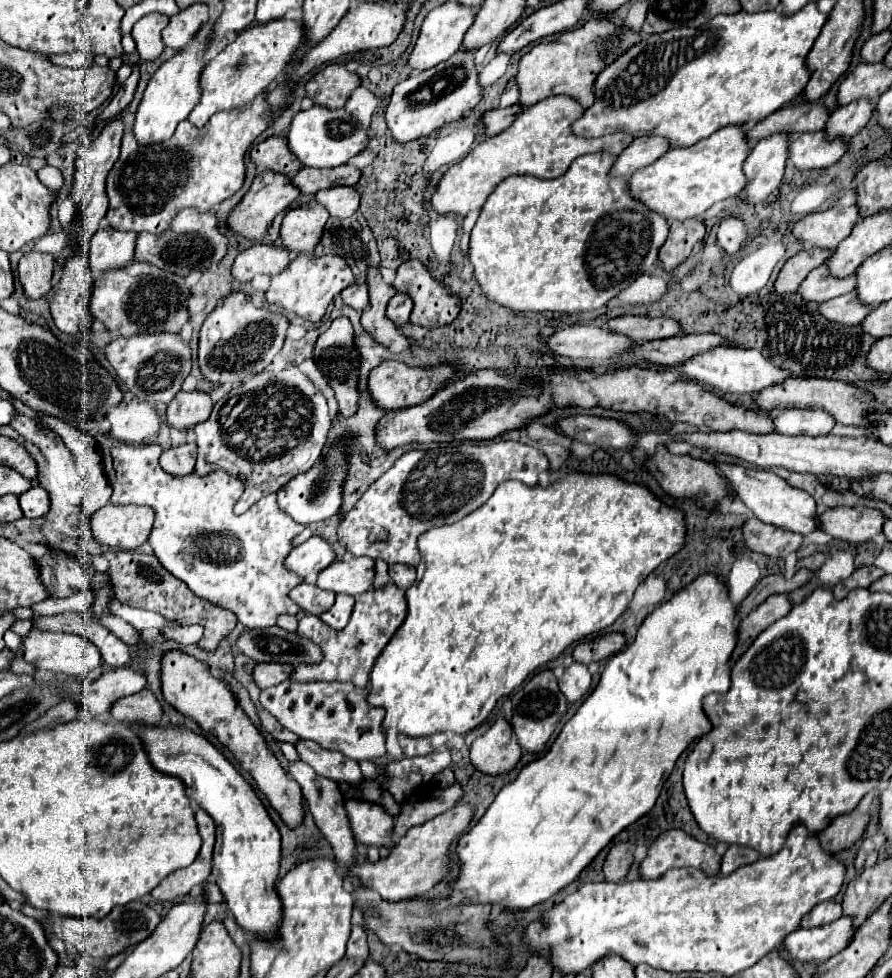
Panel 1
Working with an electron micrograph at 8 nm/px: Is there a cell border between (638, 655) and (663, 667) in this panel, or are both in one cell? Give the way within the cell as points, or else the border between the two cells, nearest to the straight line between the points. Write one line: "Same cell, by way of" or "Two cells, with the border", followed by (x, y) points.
Same cell, by way of (657, 649)

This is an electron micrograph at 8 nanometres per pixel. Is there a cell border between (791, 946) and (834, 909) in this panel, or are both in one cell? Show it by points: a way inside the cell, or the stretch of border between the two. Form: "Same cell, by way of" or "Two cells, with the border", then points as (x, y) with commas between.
Two cells, with the border (799, 927), (810, 929), (818, 926), (823, 926), (824, 924), (835, 922), (836, 920), (838, 920), (838, 918), (841, 918), (843, 915)

